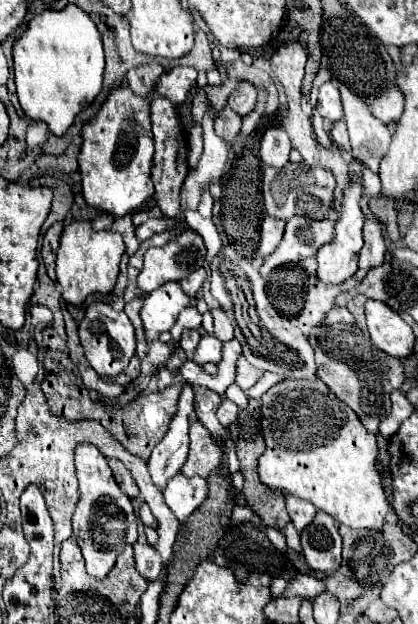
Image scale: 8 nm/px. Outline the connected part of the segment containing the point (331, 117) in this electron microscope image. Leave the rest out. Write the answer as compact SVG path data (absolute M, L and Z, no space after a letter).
M332 82L322 84L320 92L318 92L318 104L316 104L320 116L328 122L338 122L344 118L342 112L342 102L340 102L340 92Z

